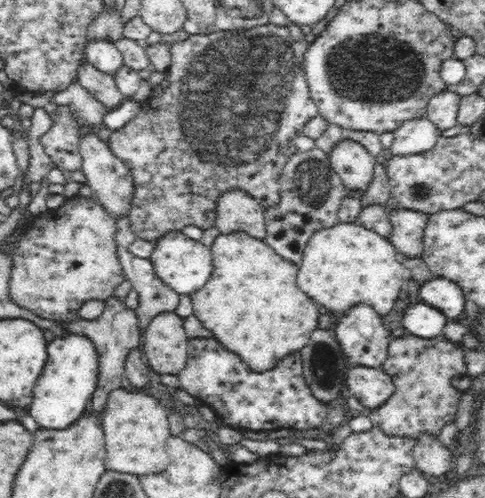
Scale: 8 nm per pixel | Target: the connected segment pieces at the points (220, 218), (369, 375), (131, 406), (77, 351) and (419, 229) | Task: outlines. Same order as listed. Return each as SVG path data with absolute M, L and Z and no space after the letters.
M240 188L224 191L215 202L215 227L221 234L246 232L265 240L265 209L250 193Z
M358 365L348 371L345 388L360 403L370 410L384 404L394 394L392 377L381 368L368 368Z
M116 389L104 405L104 443L106 443L106 470L132 473L141 477L148 473L160 473L169 463L167 440L171 436L167 409L153 395Z
M78 333L54 338L47 344L47 364L35 384L30 416L42 429L65 429L78 420L96 388L98 354L88 336Z
M391 209L388 211L388 218L392 225L388 240L395 246L397 253L408 258L421 257L429 215L416 210Z

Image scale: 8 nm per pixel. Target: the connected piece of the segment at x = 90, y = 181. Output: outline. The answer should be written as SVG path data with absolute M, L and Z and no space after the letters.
M90 132L83 136L79 145L82 155L81 169L86 177L84 184L90 186L92 196L98 199L102 207L112 216L128 216L133 190L135 189L128 167L112 152L108 142L100 139L96 133Z

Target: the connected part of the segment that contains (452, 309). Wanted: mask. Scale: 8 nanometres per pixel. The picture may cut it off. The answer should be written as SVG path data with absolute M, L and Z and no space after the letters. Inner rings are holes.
M435 277L428 281L420 284L420 300L425 304L437 308L437 310L443 312L448 318L457 319L458 317L462 317L466 300L460 286L442 277Z

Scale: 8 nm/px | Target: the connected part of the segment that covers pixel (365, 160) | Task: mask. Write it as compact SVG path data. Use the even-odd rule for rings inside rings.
M342 138L330 150L329 161L347 190L356 189L364 193L373 179L373 168L379 158L372 156L358 141Z

